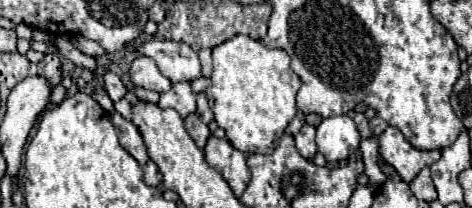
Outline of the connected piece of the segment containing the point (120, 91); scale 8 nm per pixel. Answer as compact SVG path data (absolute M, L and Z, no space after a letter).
M104 72L104 88L106 88L106 92L108 92L108 96L116 102L116 100L120 100L124 94L126 94L126 86L122 84L122 80L120 80L120 76L118 74L114 74L114 72Z

